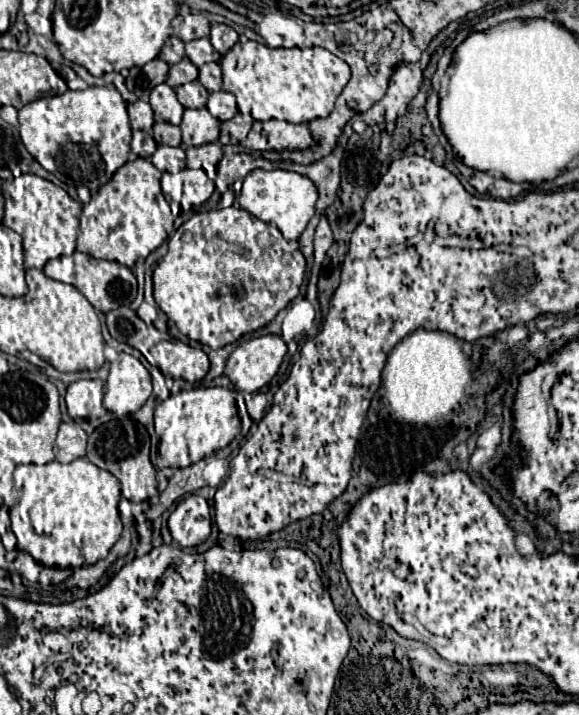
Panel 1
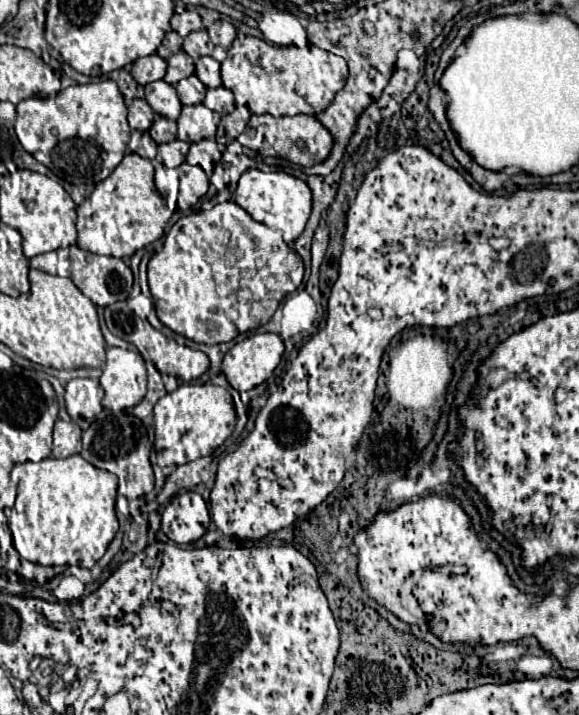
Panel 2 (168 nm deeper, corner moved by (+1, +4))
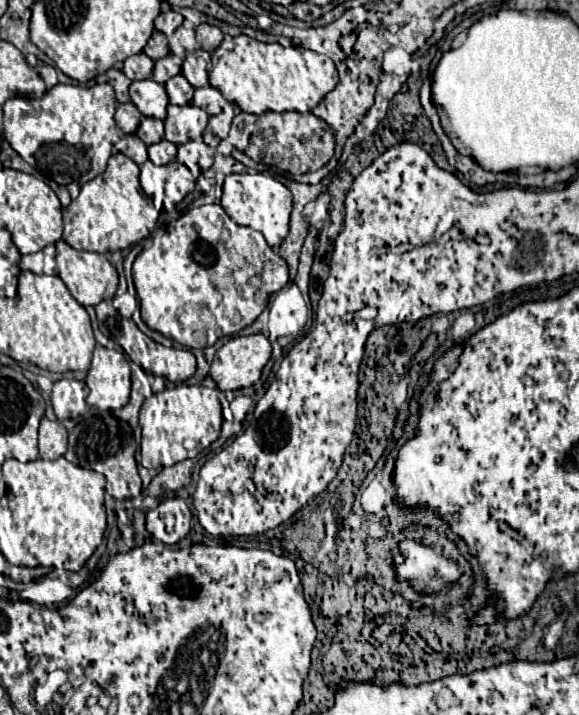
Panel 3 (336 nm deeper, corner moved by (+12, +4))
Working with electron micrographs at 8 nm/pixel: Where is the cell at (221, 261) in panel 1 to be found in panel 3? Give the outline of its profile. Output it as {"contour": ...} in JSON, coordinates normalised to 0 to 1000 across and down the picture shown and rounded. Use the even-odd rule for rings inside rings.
{"contour":[[[363,285],[332,291],[314,305],[269,322],[263,344],[235,358],[228,386],[245,448],[256,459],[280,464],[287,473],[297,473],[321,487],[356,487],[377,473],[411,467],[418,459],[432,456],[463,428],[466,414],[497,397],[497,372],[470,352],[449,324],[411,316],[380,285]]]}

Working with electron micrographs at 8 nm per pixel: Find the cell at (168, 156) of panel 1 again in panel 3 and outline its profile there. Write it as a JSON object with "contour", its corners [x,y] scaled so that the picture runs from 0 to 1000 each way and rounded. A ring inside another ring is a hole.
{"contour":[[[276,196],[263,204],[256,204],[256,215],[269,232],[283,232],[304,221],[304,201],[297,201],[290,196]]]}

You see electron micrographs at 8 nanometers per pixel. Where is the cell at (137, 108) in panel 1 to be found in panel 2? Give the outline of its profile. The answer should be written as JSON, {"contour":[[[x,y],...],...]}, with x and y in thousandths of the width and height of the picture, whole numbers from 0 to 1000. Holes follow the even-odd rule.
{"contour":[[[233,137],[223,145],[223,176],[233,182],[257,182],[261,171],[268,165],[268,157],[247,137]]]}

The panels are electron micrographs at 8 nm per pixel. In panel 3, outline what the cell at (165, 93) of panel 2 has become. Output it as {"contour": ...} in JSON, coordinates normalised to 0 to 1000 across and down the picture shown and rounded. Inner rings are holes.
{"contour":[[[235,112],[225,117],[225,140],[249,159],[263,165],[287,165],[290,131],[280,117],[266,112]]]}

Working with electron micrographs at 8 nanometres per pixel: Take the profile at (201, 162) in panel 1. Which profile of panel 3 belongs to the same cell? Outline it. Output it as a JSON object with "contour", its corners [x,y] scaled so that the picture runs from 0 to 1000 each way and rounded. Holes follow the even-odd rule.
{"contour":[[[326,196],[309,204],[302,224],[325,234],[335,248],[342,249],[368,231],[371,213],[349,196]]]}

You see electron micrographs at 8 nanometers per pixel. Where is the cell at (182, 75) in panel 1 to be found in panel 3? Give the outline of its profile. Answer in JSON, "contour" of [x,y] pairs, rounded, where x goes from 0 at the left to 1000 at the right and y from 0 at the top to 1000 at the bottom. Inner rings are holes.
{"contour":[[[290,76],[276,84],[269,84],[269,92],[266,92],[266,106],[263,112],[269,112],[273,117],[287,117],[297,106],[311,103],[311,95],[314,95],[314,84],[301,76]]]}

